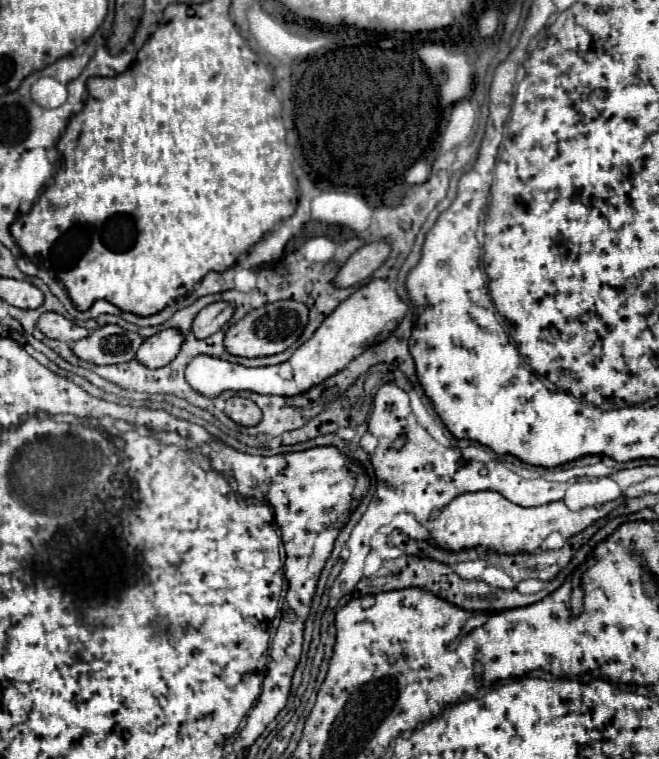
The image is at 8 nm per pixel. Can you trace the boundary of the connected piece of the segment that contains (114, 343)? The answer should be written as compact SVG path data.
M102 326L90 336L76 340L72 352L92 364L120 364L130 362L142 344L142 338L134 332L122 330L120 326Z

